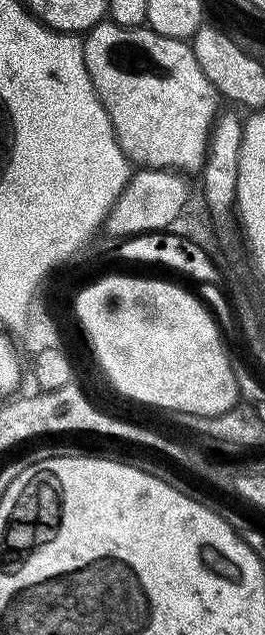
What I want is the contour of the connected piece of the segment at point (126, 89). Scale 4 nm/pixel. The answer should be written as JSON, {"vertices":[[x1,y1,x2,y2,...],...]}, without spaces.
{"vertices":[[103,20,85,31,82,55,98,98,114,125,114,135,131,163,152,170,201,171,210,149,210,130,220,113,220,95,208,76,204,76,200,64,196,64,194,48,189,41,160,36,149,28,133,30]]}

